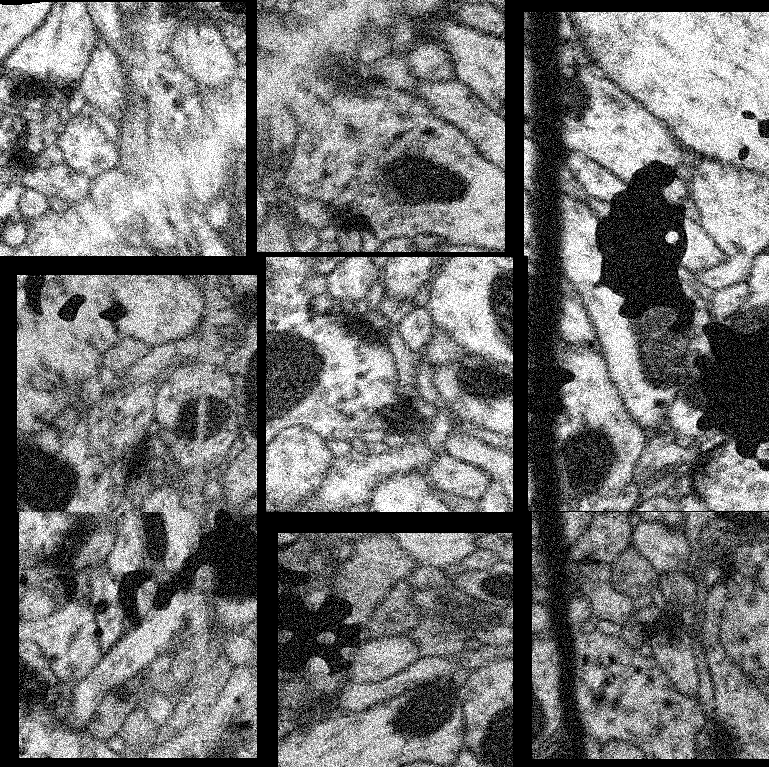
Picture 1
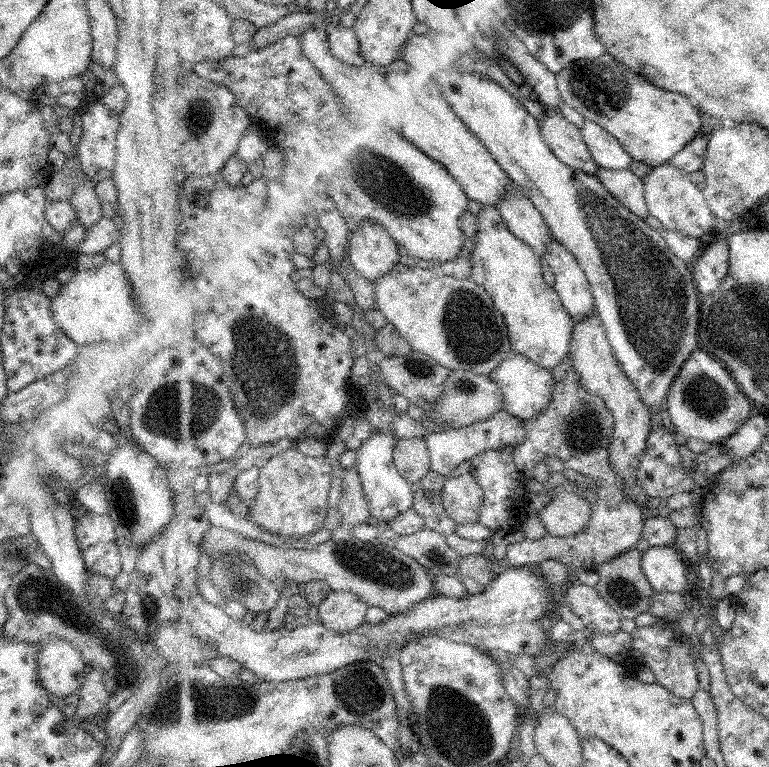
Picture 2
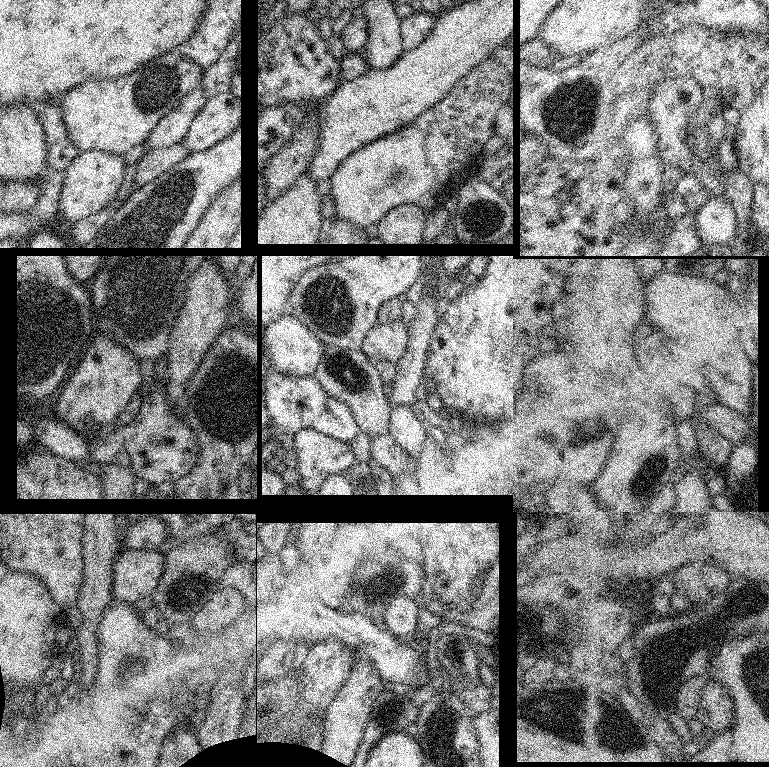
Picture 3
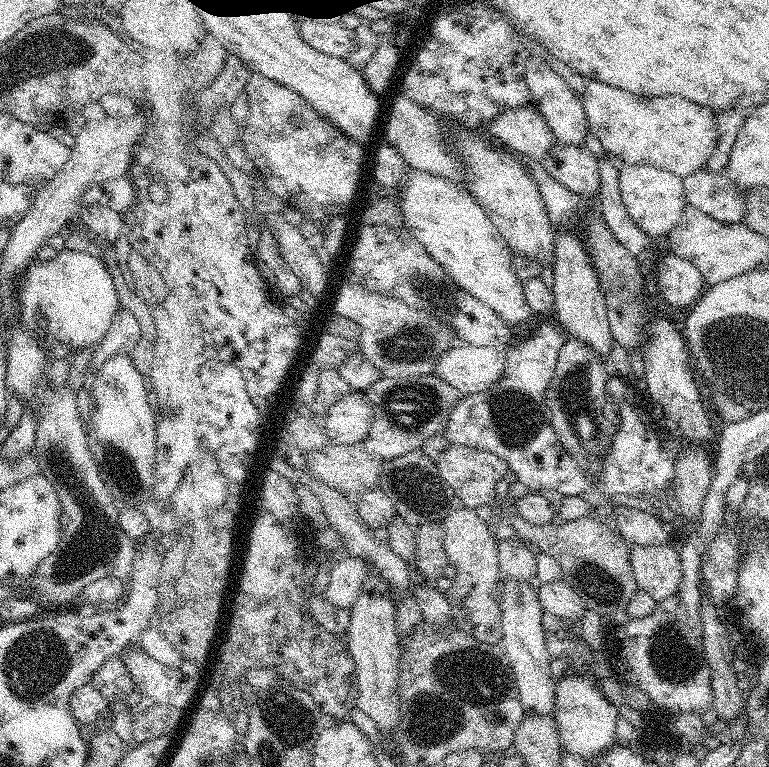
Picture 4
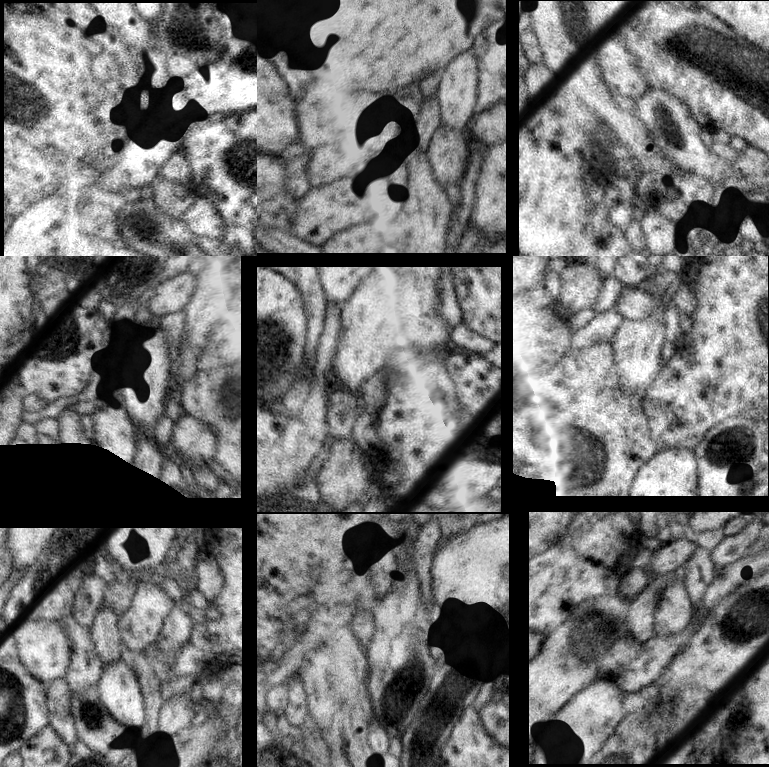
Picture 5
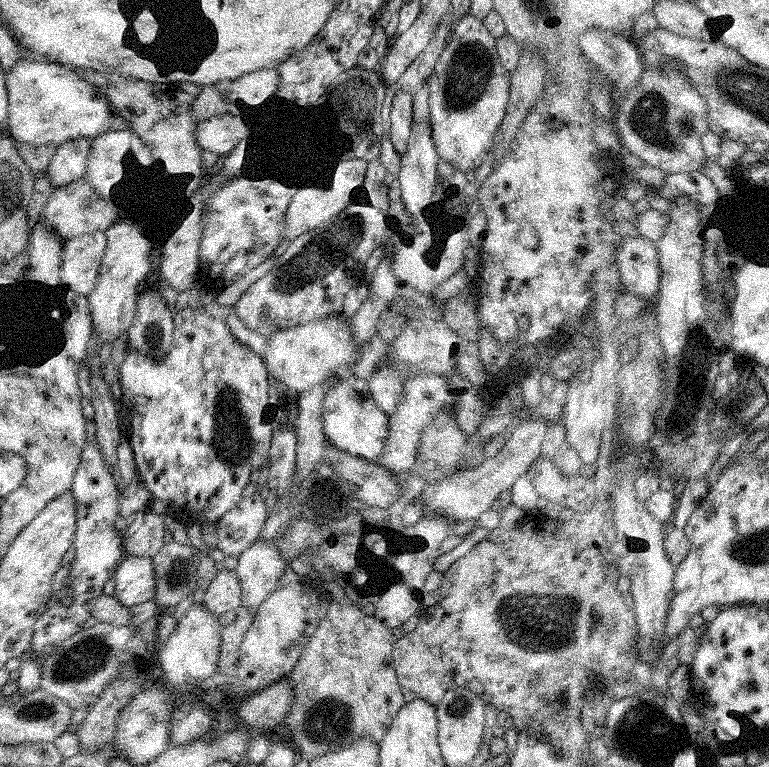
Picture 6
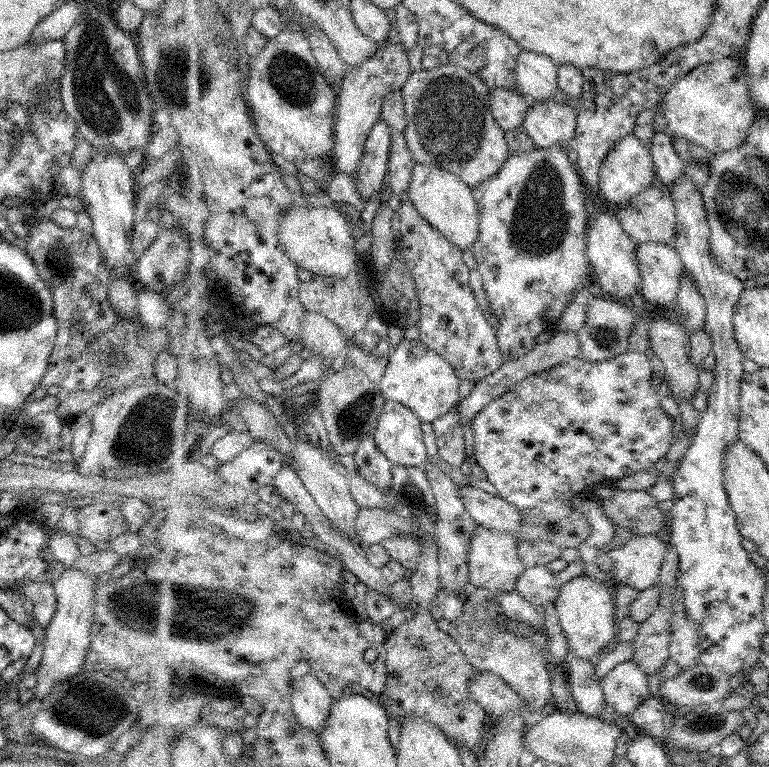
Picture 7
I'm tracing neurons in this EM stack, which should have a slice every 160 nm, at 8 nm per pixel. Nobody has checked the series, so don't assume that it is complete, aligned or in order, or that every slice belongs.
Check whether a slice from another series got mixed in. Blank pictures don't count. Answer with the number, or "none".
none

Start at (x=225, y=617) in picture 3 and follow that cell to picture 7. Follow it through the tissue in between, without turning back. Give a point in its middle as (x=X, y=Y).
(x=537, y=585)

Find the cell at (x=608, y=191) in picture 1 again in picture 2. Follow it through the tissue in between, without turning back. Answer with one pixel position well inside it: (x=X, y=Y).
(x=610, y=154)

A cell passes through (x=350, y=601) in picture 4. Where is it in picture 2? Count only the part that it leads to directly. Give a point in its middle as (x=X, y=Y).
(x=342, y=612)

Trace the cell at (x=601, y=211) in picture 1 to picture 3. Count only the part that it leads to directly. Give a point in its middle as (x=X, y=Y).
(x=155, y=163)

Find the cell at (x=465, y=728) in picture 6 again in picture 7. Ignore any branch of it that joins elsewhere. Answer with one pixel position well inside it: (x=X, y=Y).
(x=312, y=702)

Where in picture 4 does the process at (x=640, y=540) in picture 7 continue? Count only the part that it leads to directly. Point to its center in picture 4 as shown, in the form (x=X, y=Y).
(x=658, y=568)

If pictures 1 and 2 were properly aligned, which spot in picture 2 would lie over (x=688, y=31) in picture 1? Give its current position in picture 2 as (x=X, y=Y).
(x=715, y=6)

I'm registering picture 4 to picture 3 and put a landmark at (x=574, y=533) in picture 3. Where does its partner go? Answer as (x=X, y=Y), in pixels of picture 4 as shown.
(x=212, y=546)

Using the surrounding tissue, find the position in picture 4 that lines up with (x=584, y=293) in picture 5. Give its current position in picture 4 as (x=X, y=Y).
(x=420, y=546)

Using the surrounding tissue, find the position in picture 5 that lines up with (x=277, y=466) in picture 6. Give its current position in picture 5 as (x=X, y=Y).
(x=40, y=744)

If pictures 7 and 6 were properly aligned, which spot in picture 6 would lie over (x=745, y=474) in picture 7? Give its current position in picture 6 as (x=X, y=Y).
(x=64, y=499)

